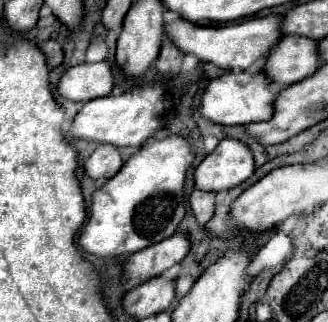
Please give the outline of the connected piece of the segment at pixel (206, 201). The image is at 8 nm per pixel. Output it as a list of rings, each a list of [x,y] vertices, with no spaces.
[[[194,189],[192,195],[190,195],[190,207],[194,211],[194,217],[198,221],[198,225],[206,225],[212,215],[214,215],[214,199],[216,199],[216,193],[212,191],[198,191]]]

